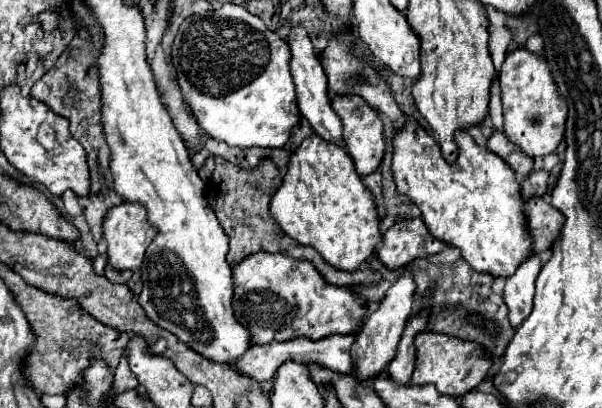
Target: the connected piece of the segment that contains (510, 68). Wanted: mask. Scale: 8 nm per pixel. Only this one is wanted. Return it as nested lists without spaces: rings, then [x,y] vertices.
[[[524,48],[510,52],[500,68],[502,108],[504,108],[504,134],[528,156],[546,156],[556,152],[564,138],[566,102],[560,98],[554,78],[544,56],[532,54]]]

